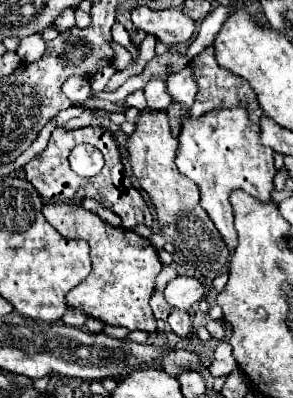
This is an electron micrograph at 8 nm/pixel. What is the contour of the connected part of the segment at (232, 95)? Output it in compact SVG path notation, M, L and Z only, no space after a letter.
M208 46L200 56L196 56L192 62L190 62L190 68L196 76L196 82L198 82L198 94L196 94L196 102L194 106L190 108L190 116L194 118L200 118L204 116L206 112L214 110L214 108L234 108L234 106L244 106L250 114L250 120L254 124L260 122L262 118L262 108L258 104L258 98L256 98L256 92L254 88L250 88L248 82L244 82L242 78L238 78L236 74L232 74L230 70L218 66L216 58L214 58L214 46Z

